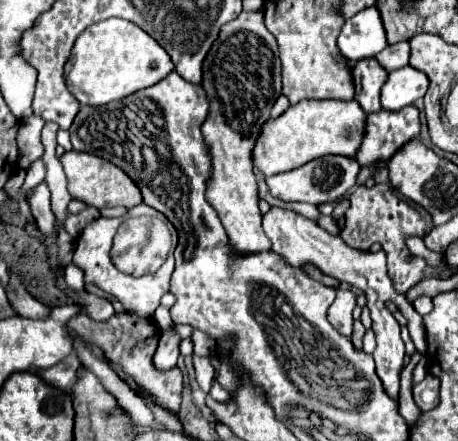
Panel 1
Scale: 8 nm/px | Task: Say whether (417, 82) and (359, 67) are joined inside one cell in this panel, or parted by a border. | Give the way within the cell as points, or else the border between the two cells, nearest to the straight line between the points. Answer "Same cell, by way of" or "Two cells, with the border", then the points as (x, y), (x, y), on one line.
Two cells, with the border (383, 109), (381, 105), (381, 89), (384, 87), (384, 84), (388, 79), (389, 73)

